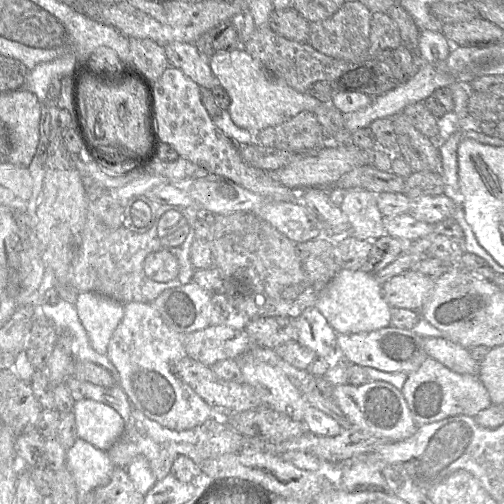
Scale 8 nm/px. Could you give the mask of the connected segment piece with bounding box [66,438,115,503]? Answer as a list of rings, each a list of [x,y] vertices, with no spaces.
[[[81,438],[66,451],[66,466],[74,477],[79,503],[93,489],[107,484],[115,469],[107,451],[102,451]]]

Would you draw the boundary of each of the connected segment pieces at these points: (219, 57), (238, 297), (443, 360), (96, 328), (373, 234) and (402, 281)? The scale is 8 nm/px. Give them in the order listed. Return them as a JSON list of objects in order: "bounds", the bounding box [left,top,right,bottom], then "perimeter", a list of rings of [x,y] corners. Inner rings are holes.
[{"bounds":[208,47,322,133],"perimeter":[[[242,47],[231,51],[216,51],[208,63],[220,86],[227,91],[231,99],[228,108],[231,119],[235,125],[251,133],[280,124],[301,111],[314,112],[322,103],[308,92],[298,92],[282,79],[270,74],[259,60]]]},{"bounds":[210,212,319,319],"perimeter":[[[234,212],[216,215],[211,226],[210,244],[216,267],[223,278],[225,295],[248,319],[288,317],[297,319],[303,311],[315,306],[319,292],[309,284],[297,252],[297,244],[254,213]]]},{"bounds":[423,337,479,375],"perimeter":[[[423,337],[427,356],[459,374],[477,375],[479,362],[473,359],[467,348],[442,337]]]},{"bounds":[75,292,123,354],"perimeter":[[[80,292],[75,307],[92,347],[106,354],[112,334],[123,318],[123,304],[101,294]]]},{"bounds":[340,189,386,240],"perimeter":[[[365,189],[345,191],[340,205],[349,222],[349,235],[360,240],[376,240],[386,235],[385,217],[377,206],[377,194]]]},{"bounds":[382,270,435,311],"perimeter":[[[407,270],[382,284],[382,296],[394,308],[419,311],[434,288],[435,279]]]}]

